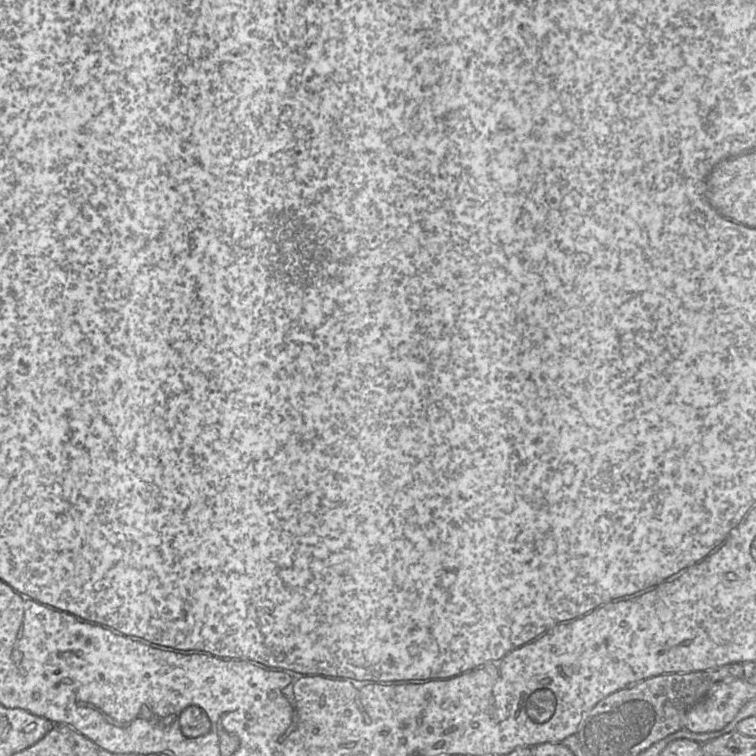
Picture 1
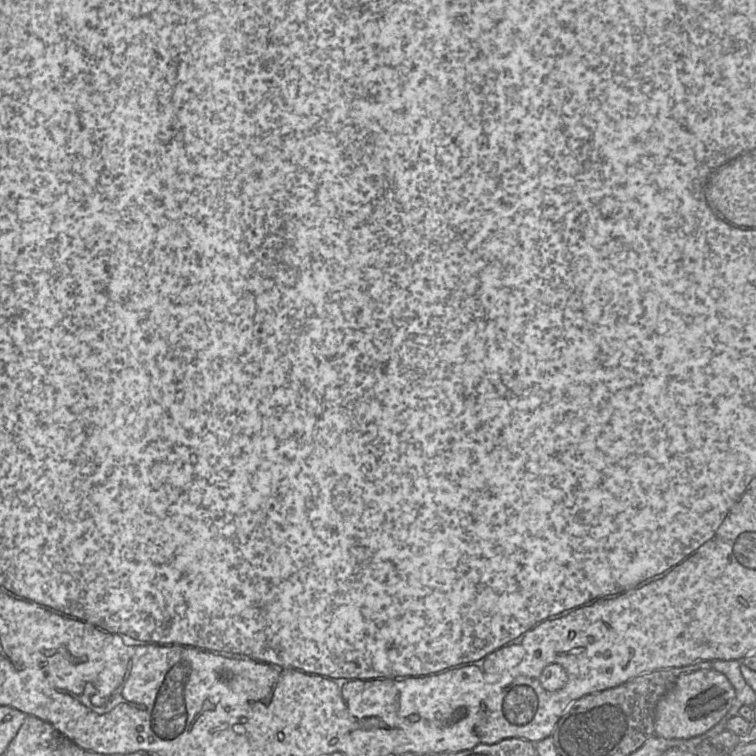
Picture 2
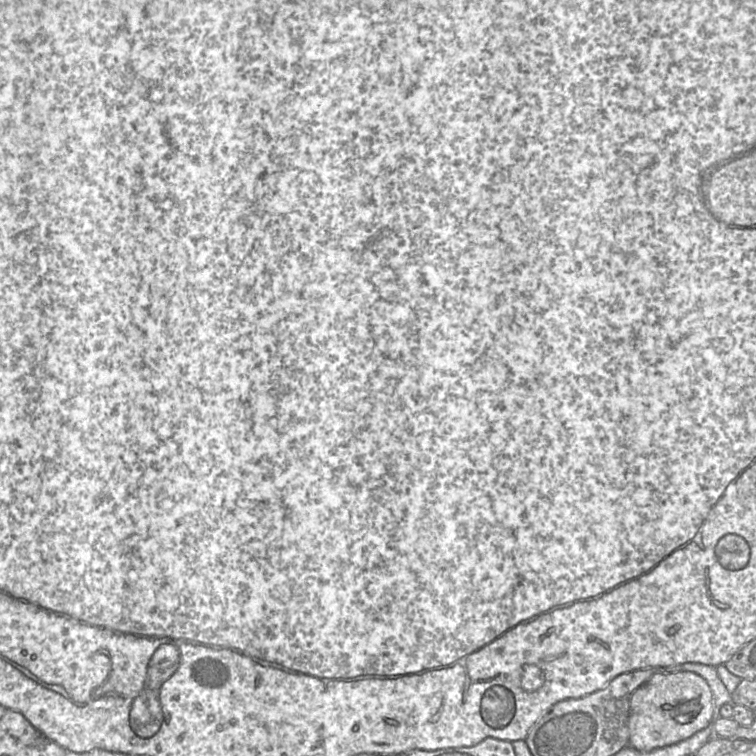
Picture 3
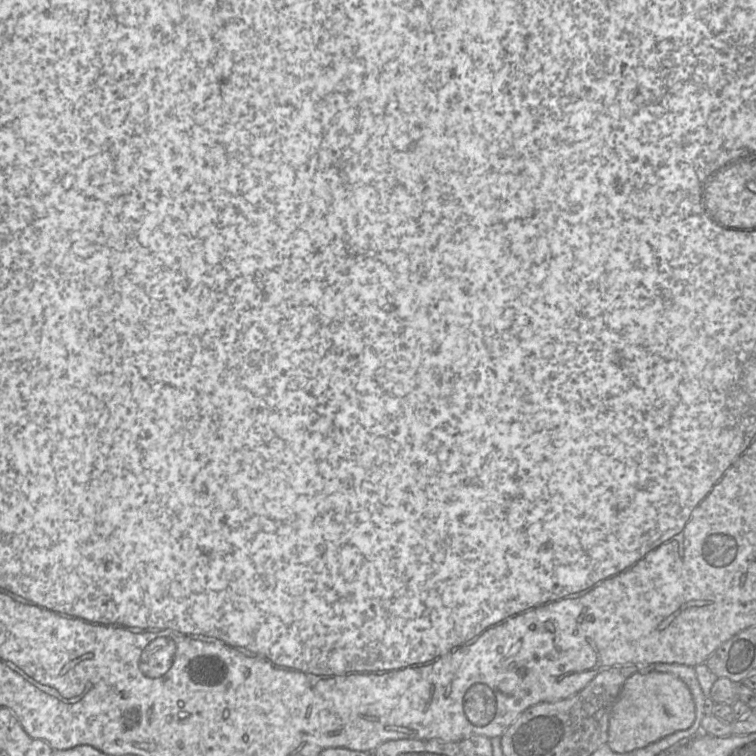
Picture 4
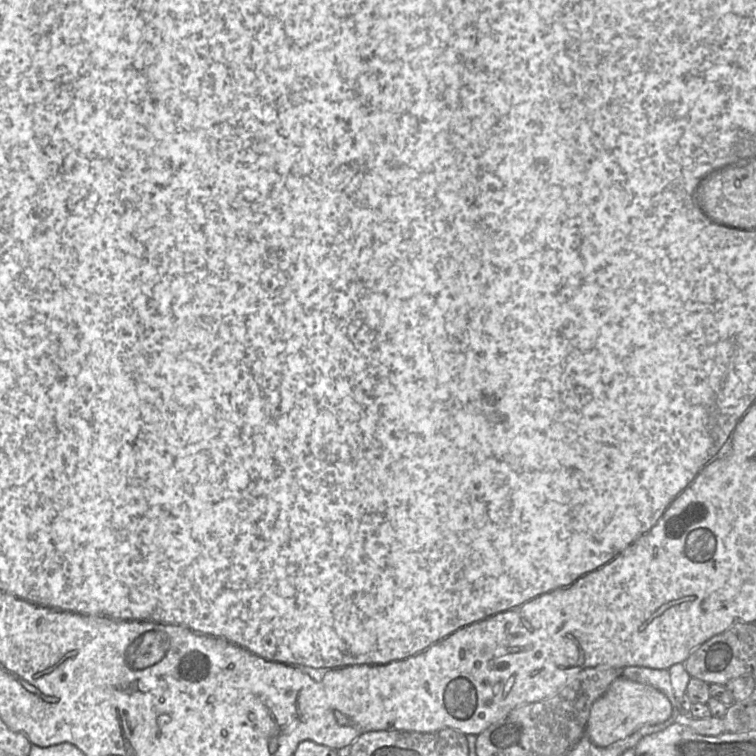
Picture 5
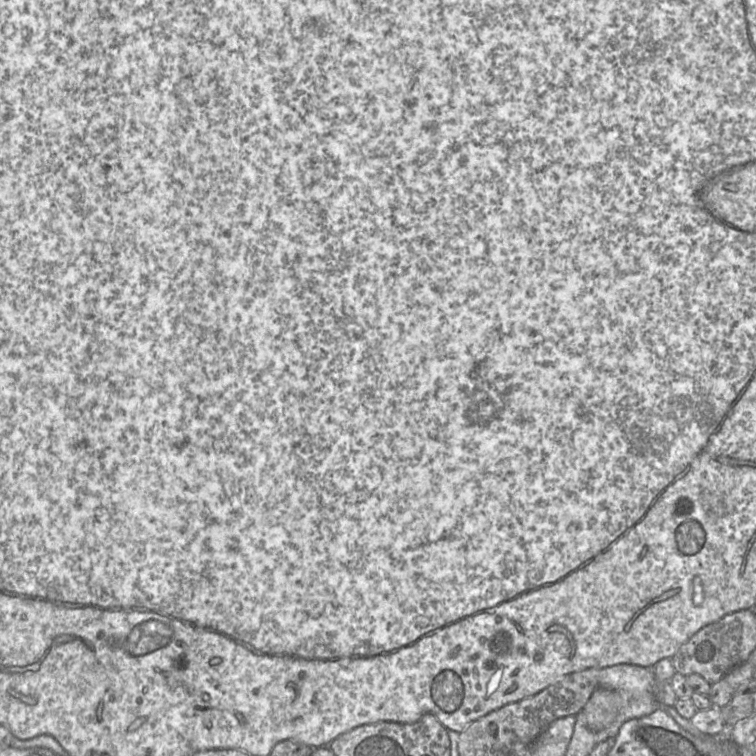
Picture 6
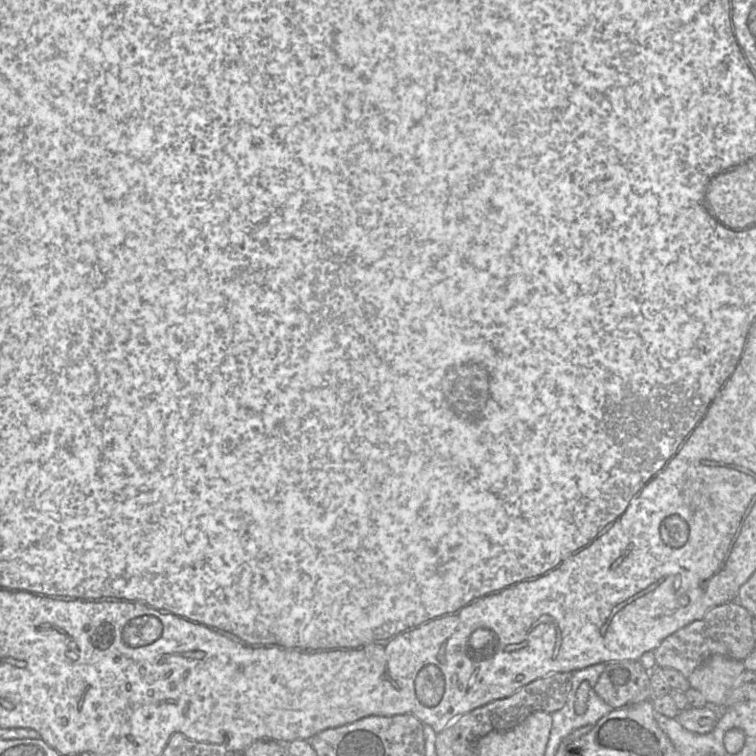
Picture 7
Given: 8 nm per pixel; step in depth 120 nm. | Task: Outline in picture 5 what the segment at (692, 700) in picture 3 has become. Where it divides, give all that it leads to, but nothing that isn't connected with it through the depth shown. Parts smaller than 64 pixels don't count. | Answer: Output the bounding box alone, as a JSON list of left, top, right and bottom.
[586,677,673,747]

